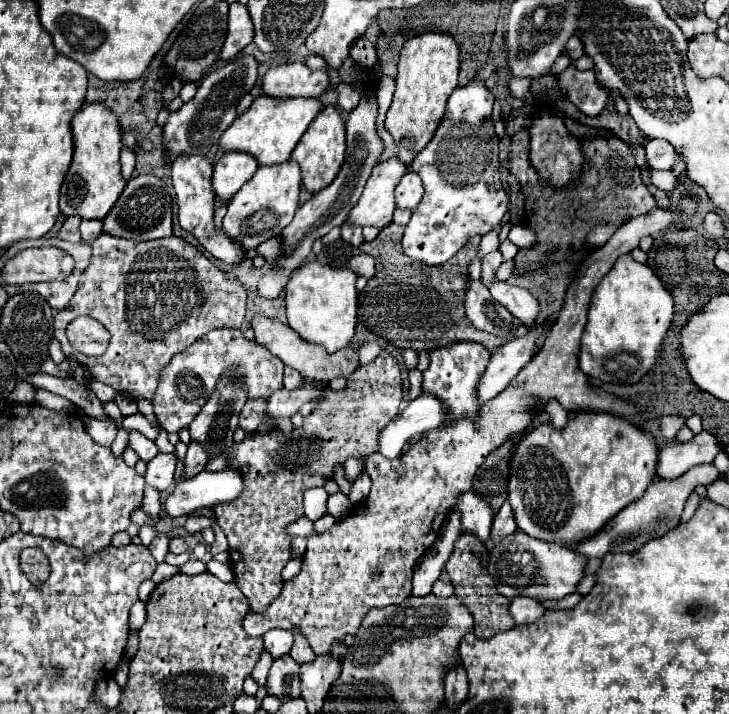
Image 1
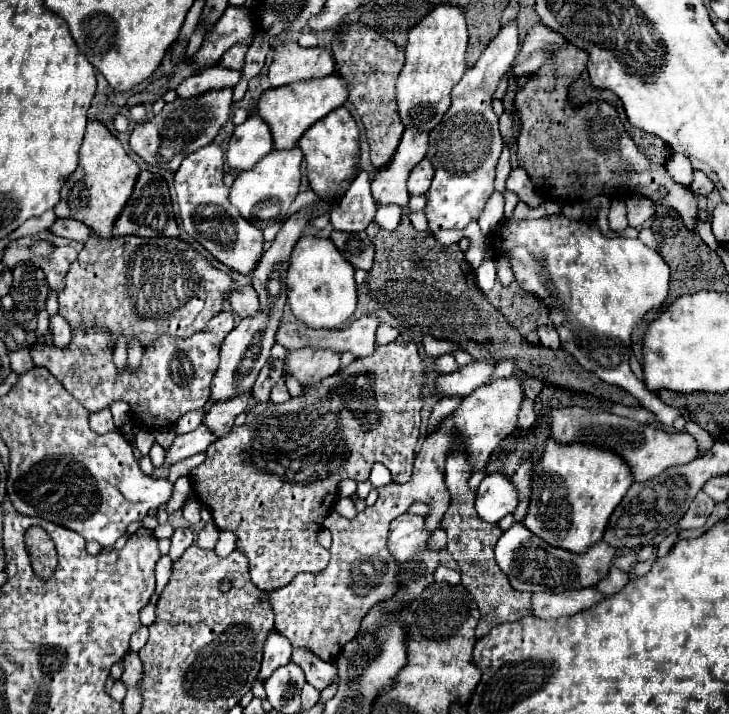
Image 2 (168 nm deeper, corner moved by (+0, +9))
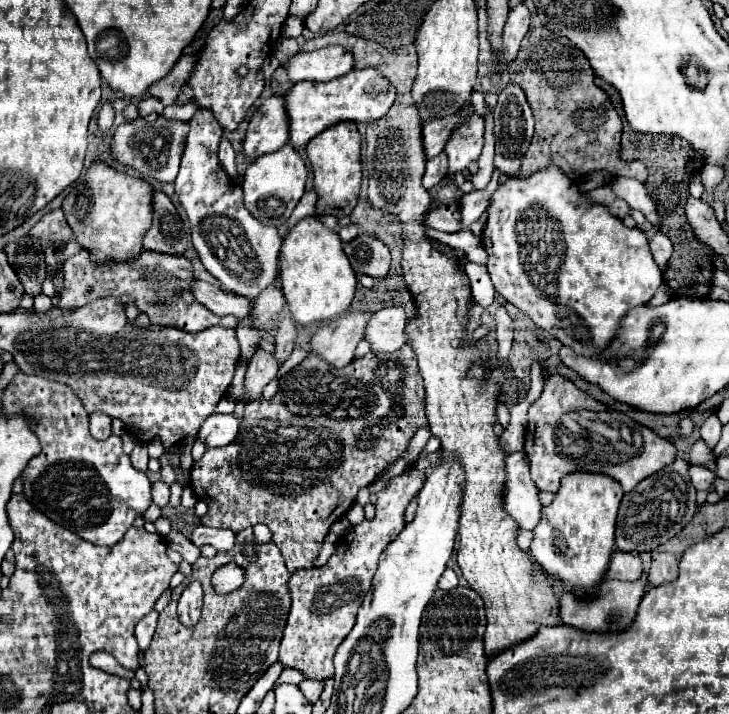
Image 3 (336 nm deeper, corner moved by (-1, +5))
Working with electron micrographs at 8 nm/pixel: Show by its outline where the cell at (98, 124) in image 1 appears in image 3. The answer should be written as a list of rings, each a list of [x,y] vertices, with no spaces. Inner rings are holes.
[[[96,162],[84,178],[84,192],[70,192],[64,200],[66,222],[72,228],[74,242],[90,252],[94,264],[126,262],[144,252],[142,238],[152,222],[154,188],[146,180],[138,180]]]

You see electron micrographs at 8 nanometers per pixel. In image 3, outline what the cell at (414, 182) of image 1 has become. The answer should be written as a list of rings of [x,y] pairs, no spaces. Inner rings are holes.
[[[446,152],[438,154],[436,158],[430,158],[428,164],[426,164],[426,174],[424,174],[424,188],[426,190],[432,190],[434,186],[438,186],[448,174],[448,158],[446,158]]]

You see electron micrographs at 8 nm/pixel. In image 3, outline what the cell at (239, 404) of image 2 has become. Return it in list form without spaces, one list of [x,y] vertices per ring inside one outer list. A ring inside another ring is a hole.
[[[262,348],[252,356],[246,372],[246,392],[248,398],[244,402],[250,402],[262,394],[262,388],[274,380],[278,374],[278,360],[272,352],[264,352]]]

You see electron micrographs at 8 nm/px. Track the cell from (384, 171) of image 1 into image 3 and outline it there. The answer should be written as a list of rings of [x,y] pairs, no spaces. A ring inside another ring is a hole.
[[[472,104],[466,106],[464,110],[460,112],[454,112],[454,114],[448,114],[444,118],[436,118],[432,122],[424,122],[424,130],[422,130],[422,140],[424,140],[424,152],[426,152],[426,158],[434,158],[438,156],[446,142],[450,140],[452,132],[462,124],[462,118],[464,116],[470,116],[472,114]]]

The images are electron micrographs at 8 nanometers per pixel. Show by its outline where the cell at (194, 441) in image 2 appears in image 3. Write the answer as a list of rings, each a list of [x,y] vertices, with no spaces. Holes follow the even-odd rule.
[[[212,414],[210,418],[204,420],[198,438],[202,438],[208,448],[220,448],[230,444],[230,440],[234,440],[238,428],[240,422],[234,414]]]

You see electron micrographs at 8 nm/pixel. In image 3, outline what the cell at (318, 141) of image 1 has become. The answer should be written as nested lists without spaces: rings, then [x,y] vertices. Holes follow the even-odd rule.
[[[342,122],[326,128],[316,138],[306,144],[306,154],[314,170],[314,190],[318,194],[316,214],[332,214],[336,218],[346,218],[352,214],[358,194],[360,194],[360,134],[354,122]]]

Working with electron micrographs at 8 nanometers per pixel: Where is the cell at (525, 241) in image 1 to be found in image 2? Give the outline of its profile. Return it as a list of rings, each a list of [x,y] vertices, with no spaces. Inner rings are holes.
[[[563,214],[541,218],[541,220],[503,220],[493,234],[493,248],[497,254],[509,254],[515,270],[515,280],[525,292],[539,296],[551,308],[551,320],[561,336],[561,346],[571,352],[577,362],[595,372],[603,382],[621,386],[633,394],[643,408],[649,410],[653,402],[653,392],[649,392],[631,372],[629,360],[633,356],[633,330],[645,320],[653,310],[659,310],[669,294],[669,266],[663,258],[649,250],[641,240],[627,238],[603,238],[595,222],[571,222]]]

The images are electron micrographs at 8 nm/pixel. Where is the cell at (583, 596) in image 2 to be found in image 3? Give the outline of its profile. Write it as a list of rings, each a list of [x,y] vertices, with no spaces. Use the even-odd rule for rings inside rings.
[[[608,580],[602,582],[600,594],[592,600],[580,600],[574,594],[562,594],[560,598],[560,618],[564,624],[574,626],[576,630],[594,630],[594,632],[618,632],[628,630],[634,624],[636,610],[644,596],[642,582],[622,582],[622,580]]]

